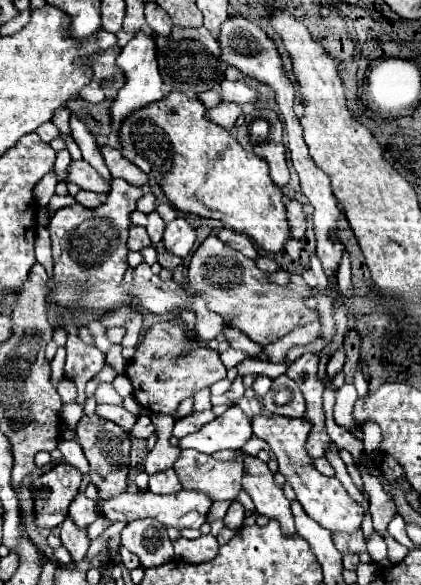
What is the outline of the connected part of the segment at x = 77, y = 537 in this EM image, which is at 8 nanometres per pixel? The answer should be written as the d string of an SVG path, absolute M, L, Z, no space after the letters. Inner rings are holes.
M68 518L60 528L60 540L62 540L62 546L70 552L72 556L72 564L80 562L84 556L86 556L86 550L88 550L88 536L86 536L86 530L80 530L74 526L74 522Z

